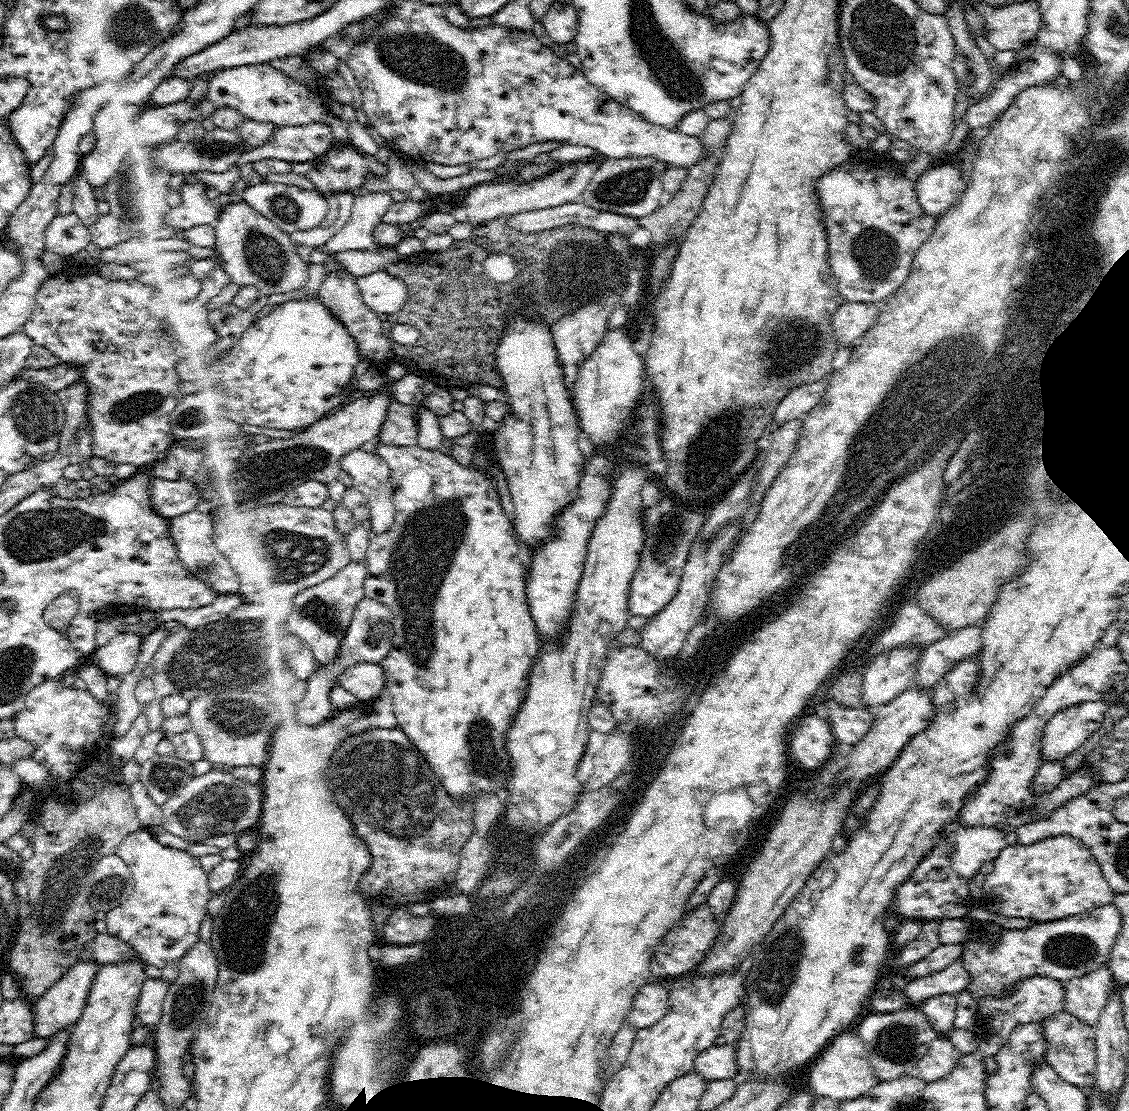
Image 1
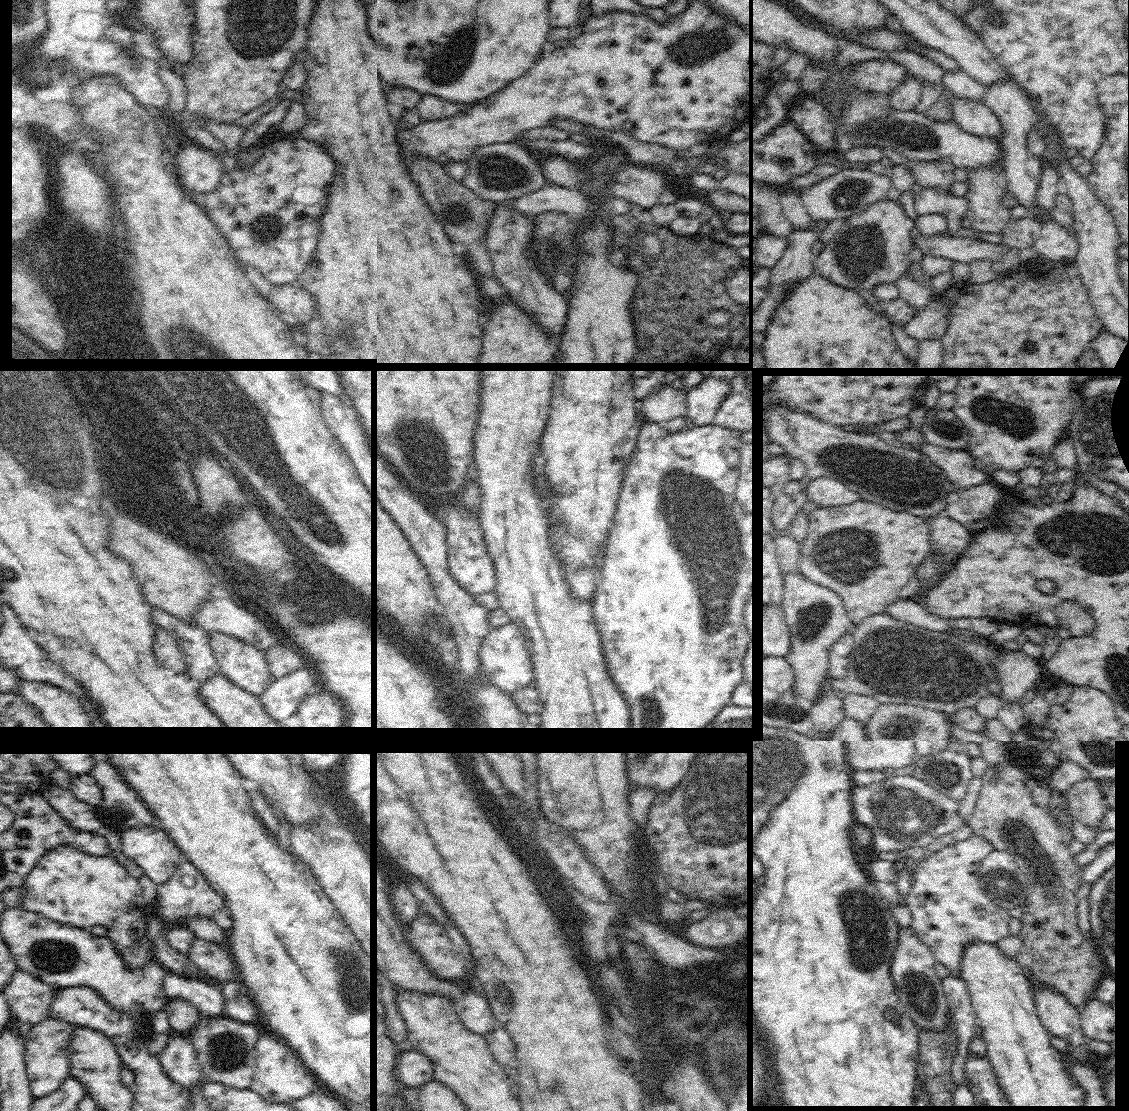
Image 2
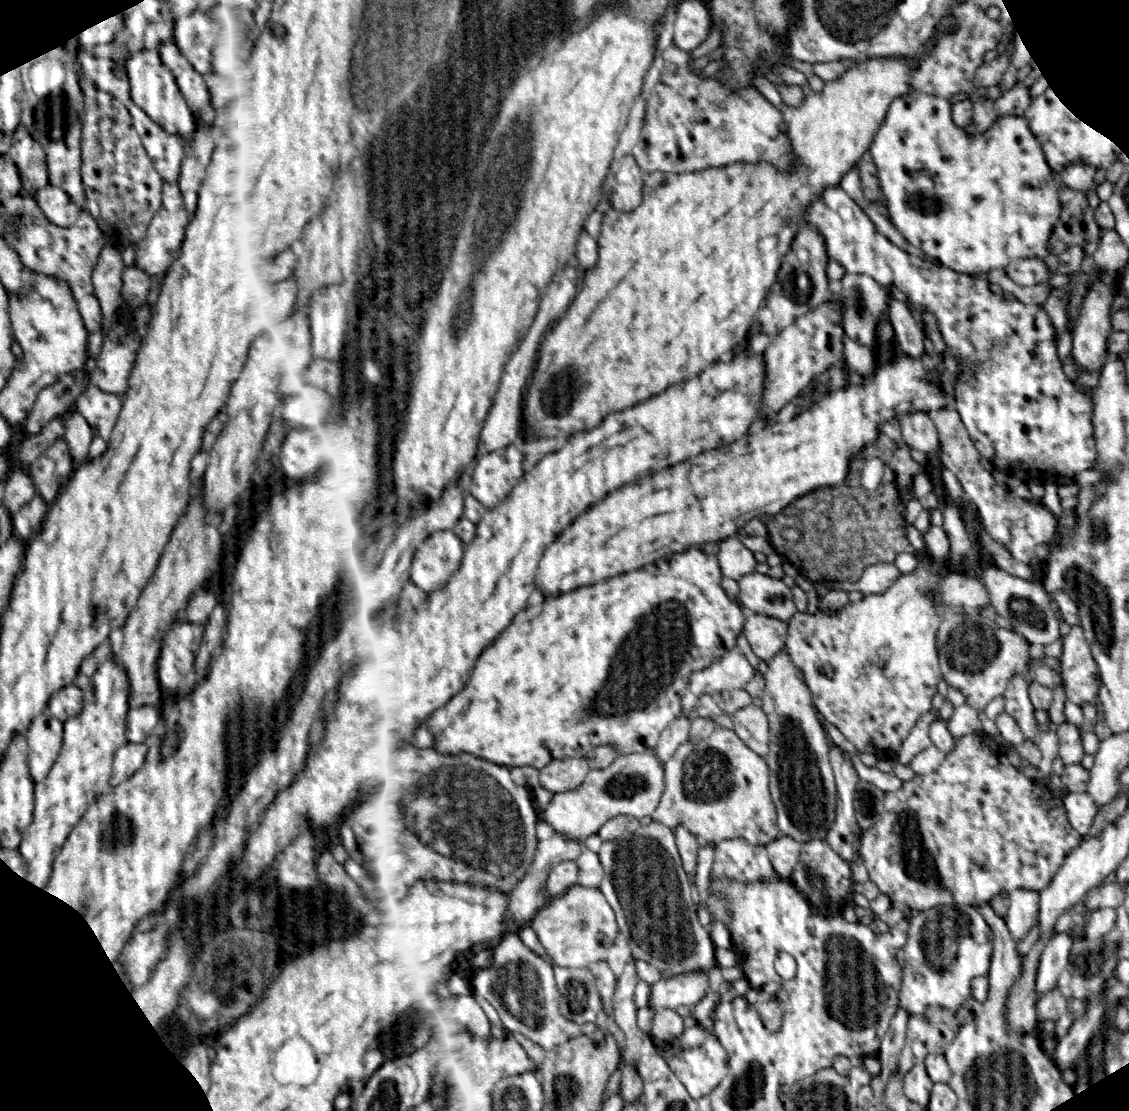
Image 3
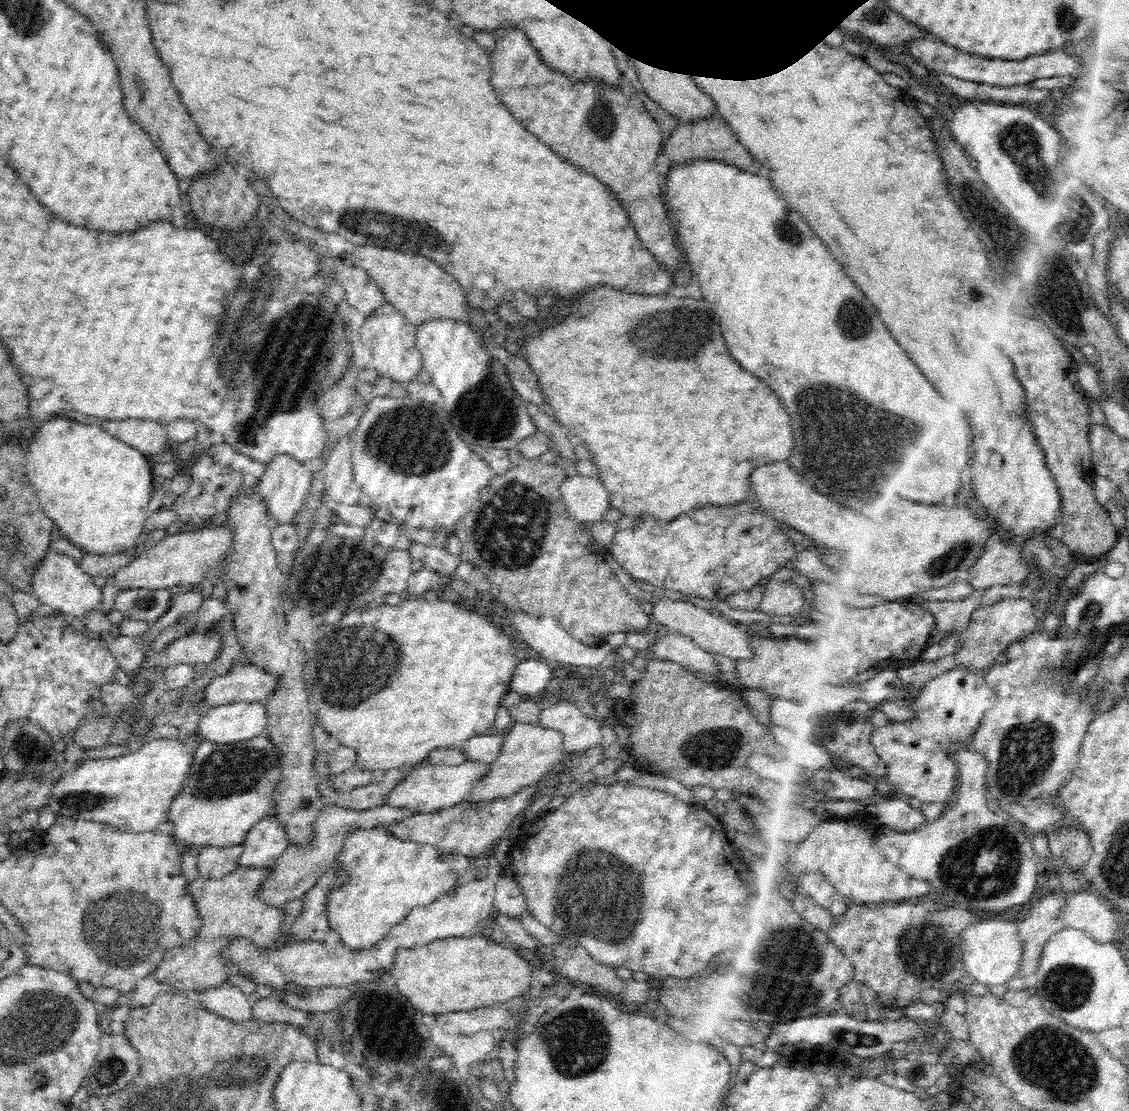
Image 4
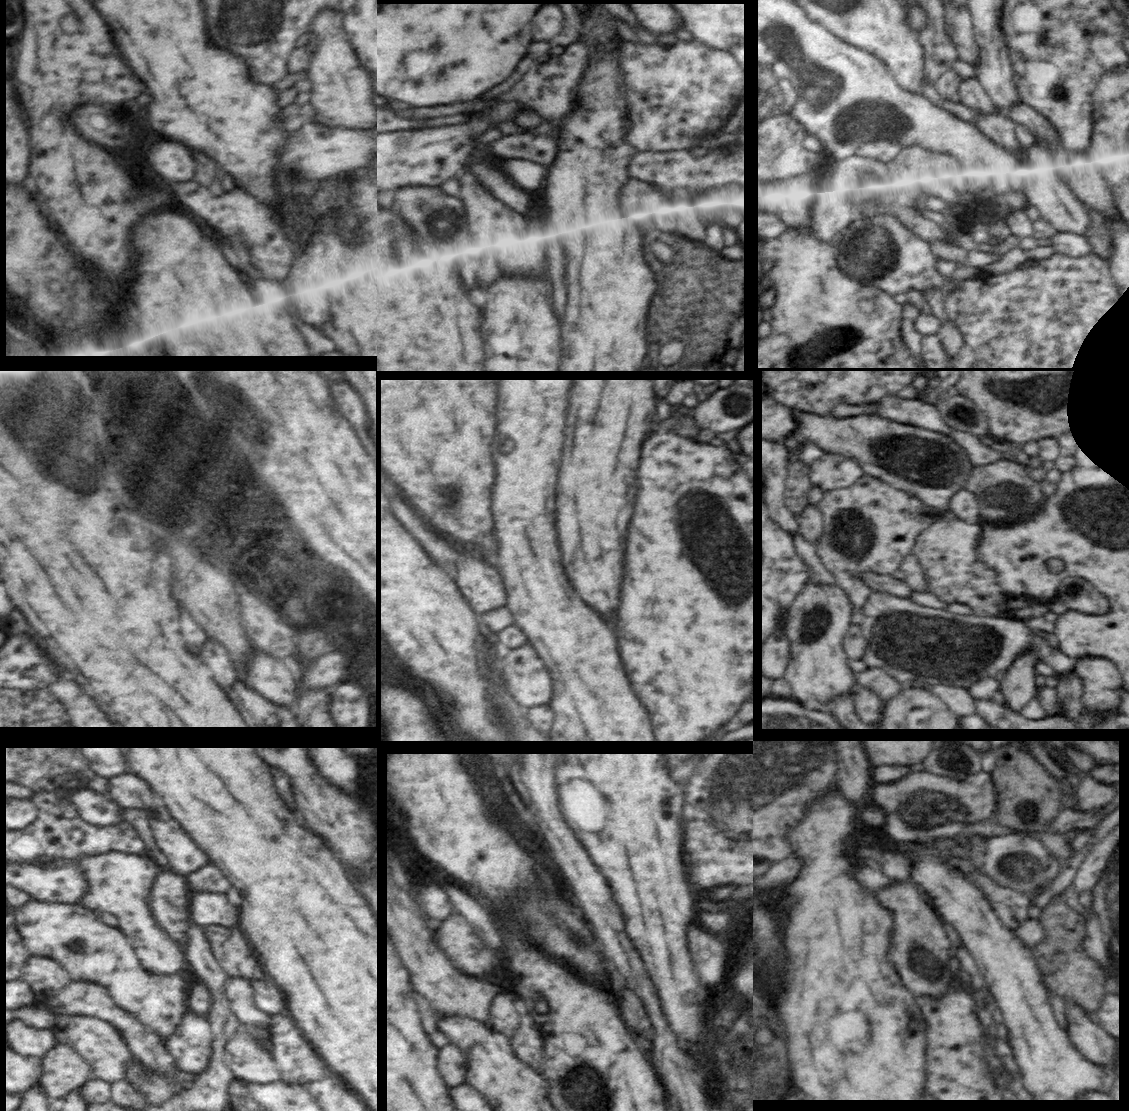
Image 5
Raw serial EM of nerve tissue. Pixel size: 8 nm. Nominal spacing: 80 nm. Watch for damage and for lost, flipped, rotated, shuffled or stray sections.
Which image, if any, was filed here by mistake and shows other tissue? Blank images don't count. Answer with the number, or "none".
4

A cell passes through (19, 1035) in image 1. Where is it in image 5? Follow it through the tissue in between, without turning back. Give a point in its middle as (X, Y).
(1114, 1013)

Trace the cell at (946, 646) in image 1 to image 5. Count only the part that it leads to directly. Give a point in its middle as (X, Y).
(214, 653)

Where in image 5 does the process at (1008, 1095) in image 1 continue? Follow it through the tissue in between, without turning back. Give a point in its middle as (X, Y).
(102, 1044)

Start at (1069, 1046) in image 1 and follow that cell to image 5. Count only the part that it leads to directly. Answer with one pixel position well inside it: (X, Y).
(64, 1069)

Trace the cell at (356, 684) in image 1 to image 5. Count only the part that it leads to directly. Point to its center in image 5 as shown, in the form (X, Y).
(775, 653)

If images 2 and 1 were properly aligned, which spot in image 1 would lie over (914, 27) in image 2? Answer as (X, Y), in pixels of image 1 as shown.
(213, 35)

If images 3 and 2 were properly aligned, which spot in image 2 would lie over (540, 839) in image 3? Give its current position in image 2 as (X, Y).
(813, 730)

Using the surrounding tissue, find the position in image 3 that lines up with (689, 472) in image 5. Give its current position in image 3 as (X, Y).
(697, 596)

